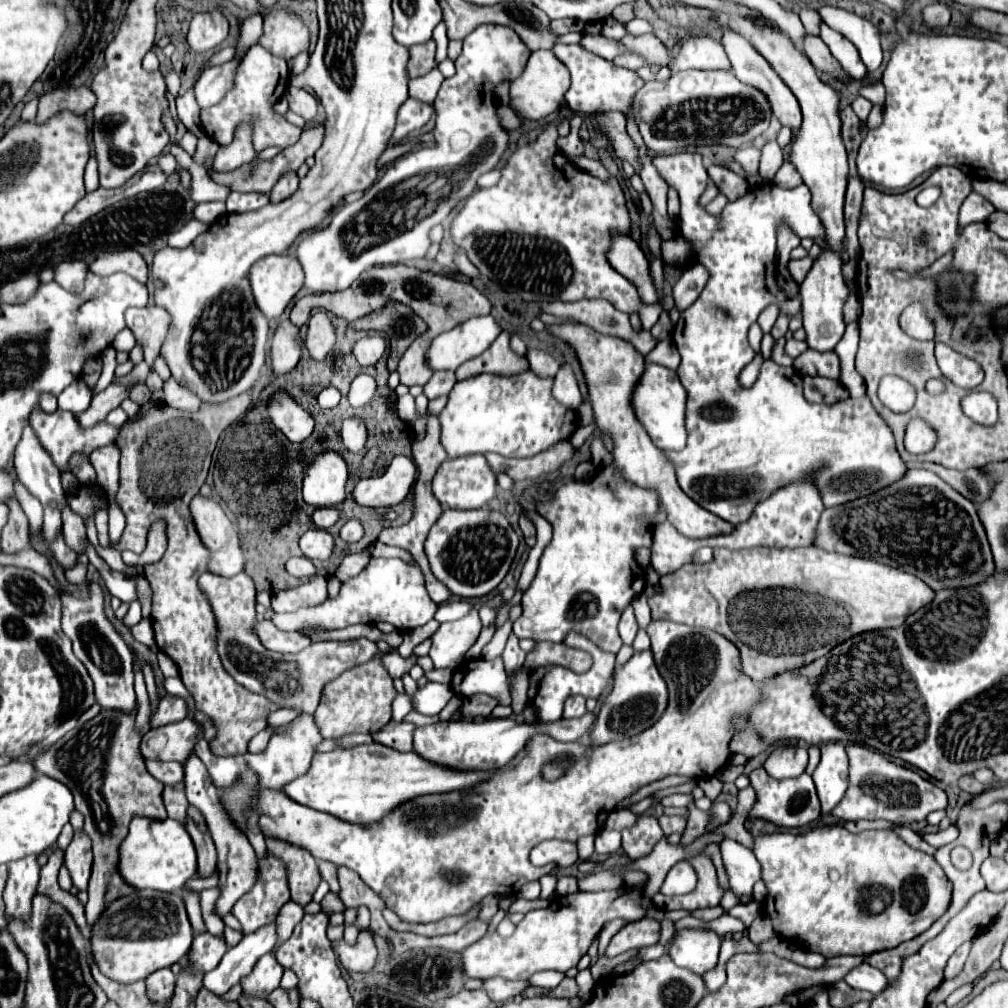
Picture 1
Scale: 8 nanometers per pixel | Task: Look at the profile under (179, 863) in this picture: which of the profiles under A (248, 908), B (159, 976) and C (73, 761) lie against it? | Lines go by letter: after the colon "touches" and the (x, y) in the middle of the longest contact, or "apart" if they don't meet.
A: apart
B: apart
C: touches (122, 843)

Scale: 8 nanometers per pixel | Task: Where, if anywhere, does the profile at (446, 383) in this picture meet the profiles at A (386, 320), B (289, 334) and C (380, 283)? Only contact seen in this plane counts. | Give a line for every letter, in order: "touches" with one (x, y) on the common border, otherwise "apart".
A: apart
B: apart
C: touches (429, 378)

